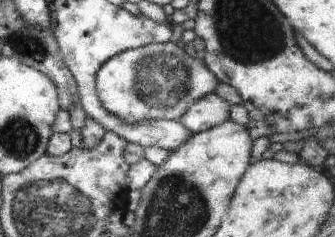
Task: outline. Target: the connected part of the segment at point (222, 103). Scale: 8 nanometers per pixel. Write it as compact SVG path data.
M212 93L191 103L187 112L181 116L180 121L187 129L199 133L230 119L230 106L228 101L216 93Z

